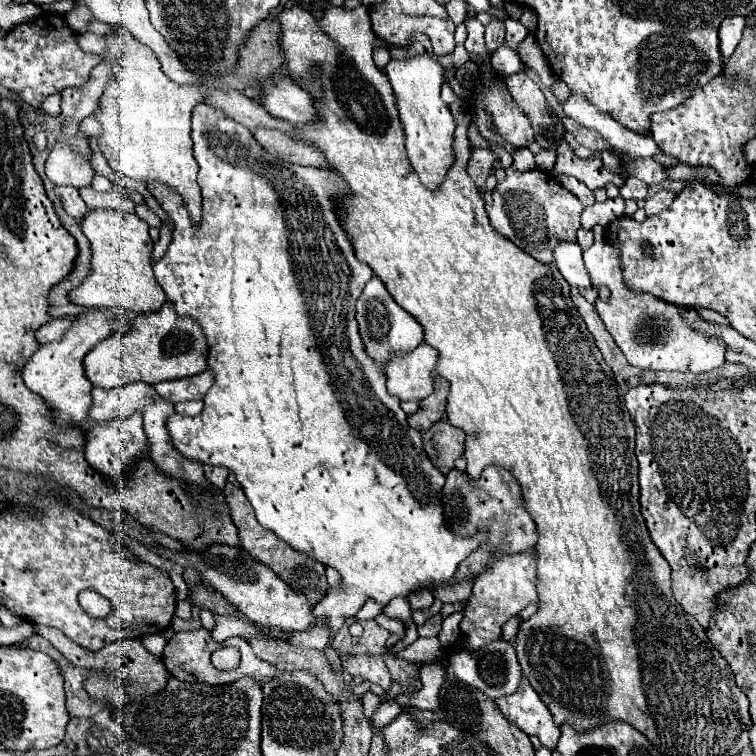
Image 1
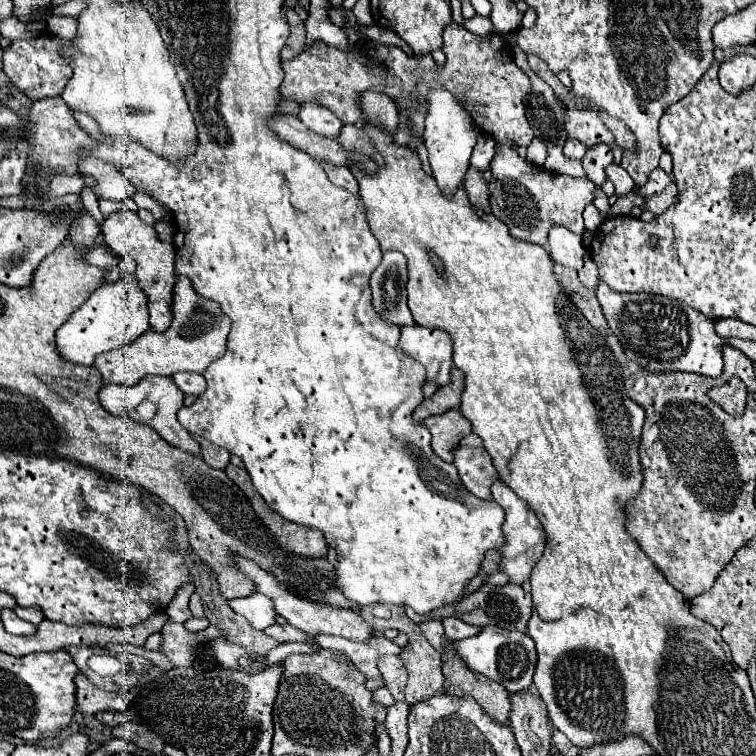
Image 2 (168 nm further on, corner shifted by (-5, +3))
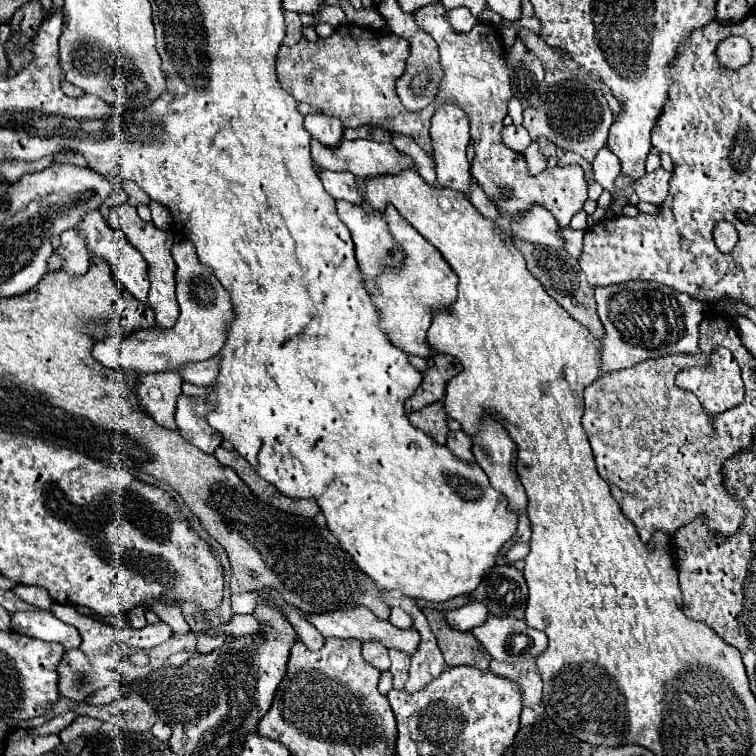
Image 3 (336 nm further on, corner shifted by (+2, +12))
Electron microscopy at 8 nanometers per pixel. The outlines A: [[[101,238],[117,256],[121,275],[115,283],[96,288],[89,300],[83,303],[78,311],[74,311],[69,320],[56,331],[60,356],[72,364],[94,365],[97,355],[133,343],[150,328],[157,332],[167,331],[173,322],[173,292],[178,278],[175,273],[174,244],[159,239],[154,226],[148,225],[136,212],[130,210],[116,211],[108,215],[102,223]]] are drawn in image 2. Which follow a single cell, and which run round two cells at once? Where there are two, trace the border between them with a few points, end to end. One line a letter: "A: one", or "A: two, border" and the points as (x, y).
A: two, border (117, 256), (130, 256), (134, 260), (135, 279), (147, 297), (148, 320), (151, 327)

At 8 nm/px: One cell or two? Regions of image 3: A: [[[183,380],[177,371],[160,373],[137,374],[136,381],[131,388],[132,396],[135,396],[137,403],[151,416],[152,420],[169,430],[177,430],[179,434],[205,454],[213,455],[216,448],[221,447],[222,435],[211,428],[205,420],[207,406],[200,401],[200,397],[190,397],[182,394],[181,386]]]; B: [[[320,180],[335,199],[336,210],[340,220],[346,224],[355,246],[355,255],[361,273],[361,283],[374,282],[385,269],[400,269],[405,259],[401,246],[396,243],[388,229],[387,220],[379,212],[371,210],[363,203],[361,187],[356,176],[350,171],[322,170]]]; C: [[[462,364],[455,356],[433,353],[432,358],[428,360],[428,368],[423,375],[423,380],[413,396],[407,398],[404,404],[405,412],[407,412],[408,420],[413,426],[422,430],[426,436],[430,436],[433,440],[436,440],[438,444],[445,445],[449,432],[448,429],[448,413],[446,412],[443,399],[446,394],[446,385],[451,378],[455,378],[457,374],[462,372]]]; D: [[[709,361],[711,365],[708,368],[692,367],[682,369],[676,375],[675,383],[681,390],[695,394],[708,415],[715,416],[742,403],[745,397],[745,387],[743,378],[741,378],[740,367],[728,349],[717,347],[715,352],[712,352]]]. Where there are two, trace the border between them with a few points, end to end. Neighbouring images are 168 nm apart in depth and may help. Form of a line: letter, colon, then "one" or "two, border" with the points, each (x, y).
A: two, border (181, 393), (176, 399), (174, 409), (174, 420), (178, 430)
B: two, border (335, 200), (345, 199), (353, 203), (363, 204)
C: two, border (442, 401), (434, 401), (407, 413)
D: one

